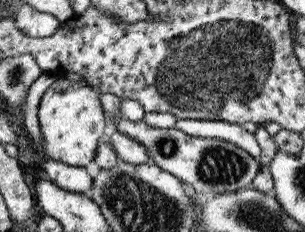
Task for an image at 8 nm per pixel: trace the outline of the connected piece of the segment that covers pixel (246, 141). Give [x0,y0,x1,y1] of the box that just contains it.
[173,119,260,158]

